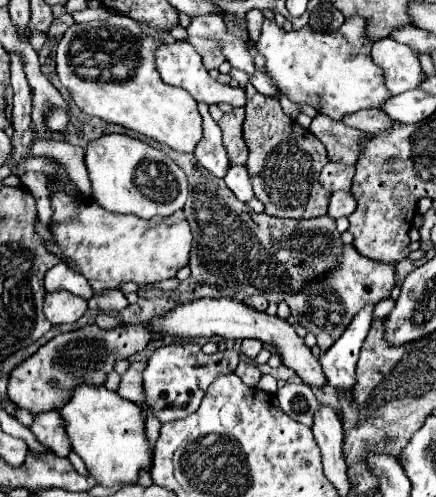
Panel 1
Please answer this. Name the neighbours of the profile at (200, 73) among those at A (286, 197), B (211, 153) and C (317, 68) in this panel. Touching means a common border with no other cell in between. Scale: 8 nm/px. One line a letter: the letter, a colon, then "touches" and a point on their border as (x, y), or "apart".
A: touches (245, 96)
B: touches (203, 101)
C: apart

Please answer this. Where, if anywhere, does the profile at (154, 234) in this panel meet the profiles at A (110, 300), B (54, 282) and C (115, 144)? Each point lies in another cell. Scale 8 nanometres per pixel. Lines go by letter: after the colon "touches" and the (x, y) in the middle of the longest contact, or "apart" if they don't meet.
A: touches (106, 291)
B: touches (87, 281)
C: touches (133, 214)

